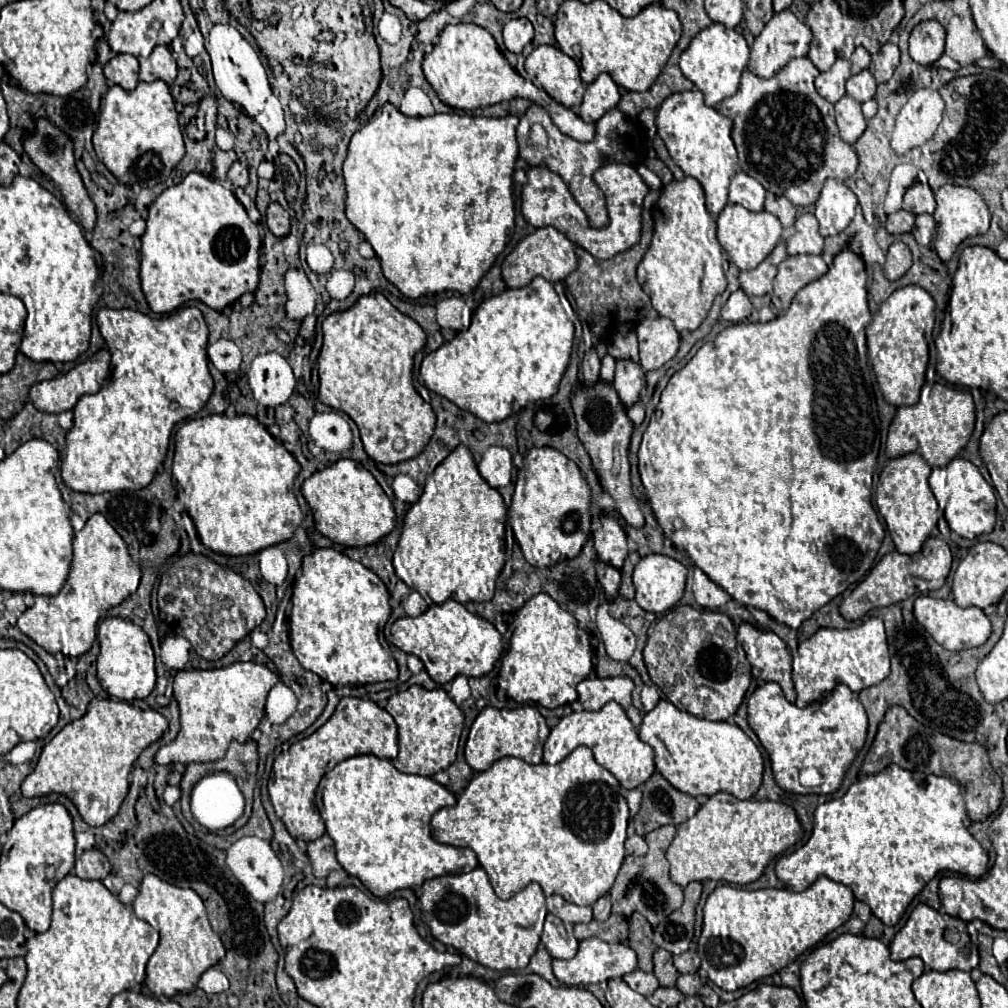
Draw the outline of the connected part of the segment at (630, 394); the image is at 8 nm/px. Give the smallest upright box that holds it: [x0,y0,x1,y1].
[614,361,644,407]

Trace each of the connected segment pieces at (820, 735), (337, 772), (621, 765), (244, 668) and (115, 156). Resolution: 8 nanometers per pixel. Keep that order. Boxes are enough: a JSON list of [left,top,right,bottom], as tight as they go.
[[748,683,868,793],[320,755,478,897],[544,701,654,789],[154,663,278,765],[94,81,184,187]]

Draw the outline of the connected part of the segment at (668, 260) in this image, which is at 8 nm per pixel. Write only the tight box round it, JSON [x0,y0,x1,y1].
[636,177,726,331]

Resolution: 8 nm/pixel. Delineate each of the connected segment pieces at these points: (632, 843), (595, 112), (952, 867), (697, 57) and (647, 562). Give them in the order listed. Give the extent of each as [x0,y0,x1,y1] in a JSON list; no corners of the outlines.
[[626,835,648,855],[580,73,620,123],[776,765,988,925],[680,23,750,107],[634,555,686,613]]

